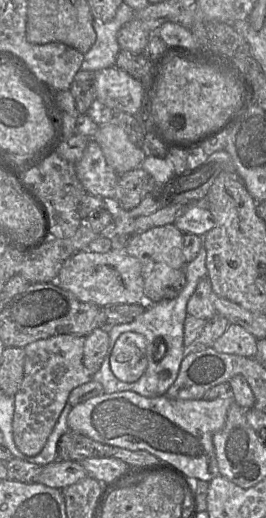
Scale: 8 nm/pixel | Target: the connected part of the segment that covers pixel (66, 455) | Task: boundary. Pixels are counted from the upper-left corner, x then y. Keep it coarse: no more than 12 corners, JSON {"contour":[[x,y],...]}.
{"contour":[[77,431],[58,441],[58,458],[81,462],[113,456],[108,444]]}

